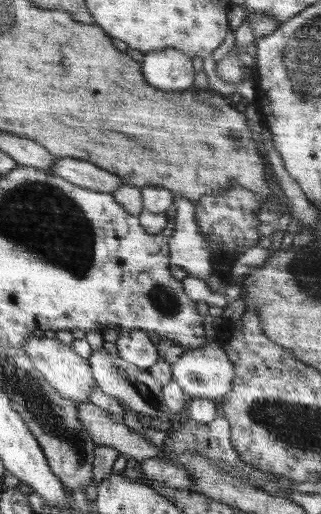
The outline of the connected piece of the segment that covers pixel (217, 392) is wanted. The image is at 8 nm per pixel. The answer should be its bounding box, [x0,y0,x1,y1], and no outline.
[172,342,234,402]

